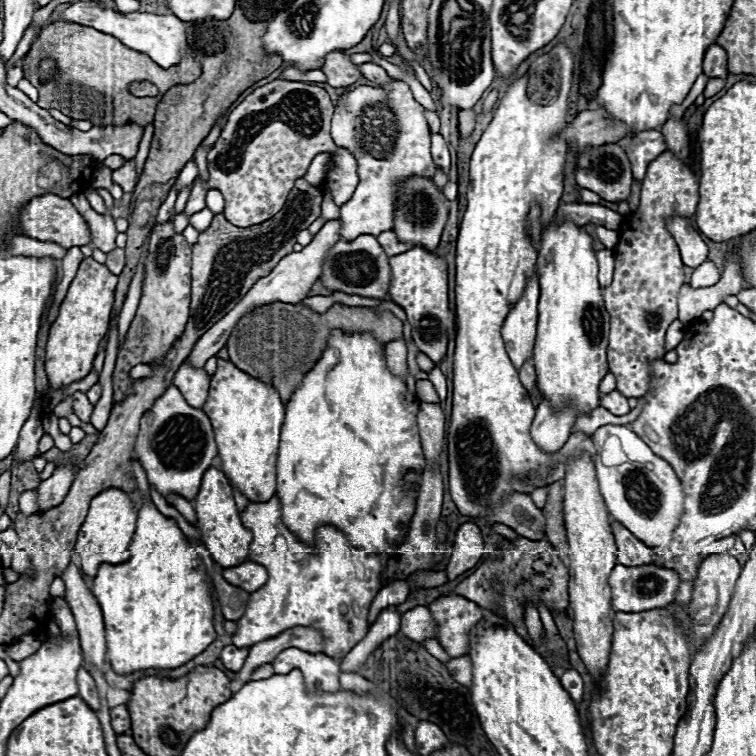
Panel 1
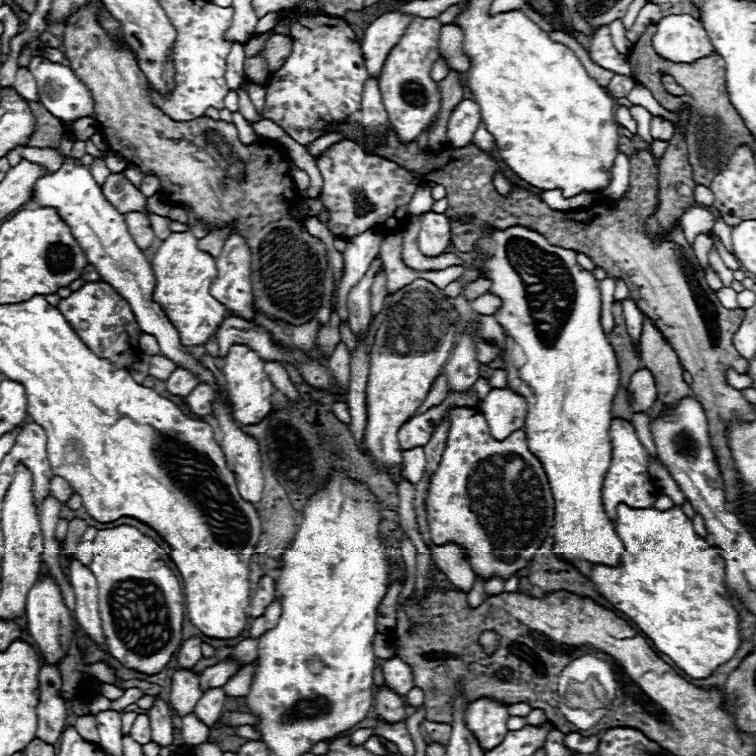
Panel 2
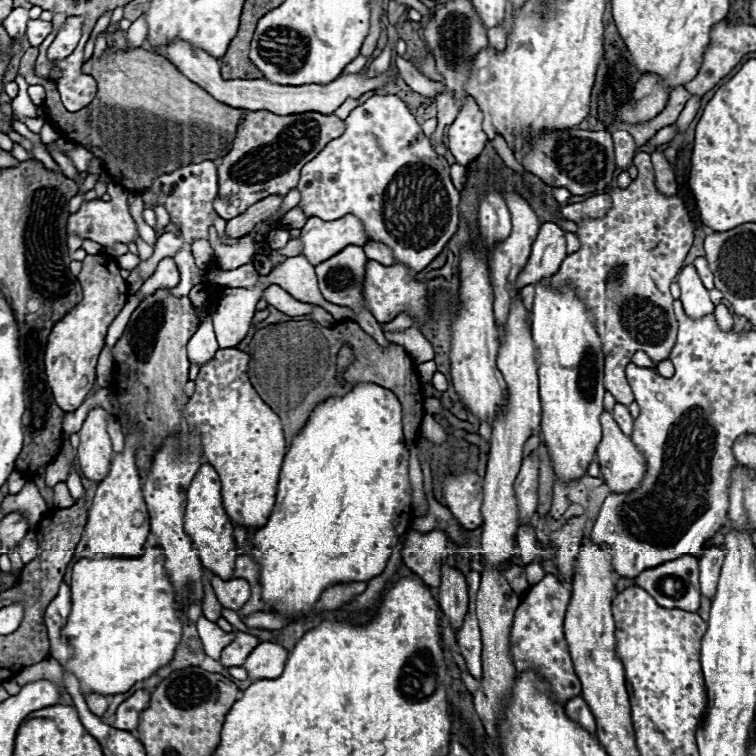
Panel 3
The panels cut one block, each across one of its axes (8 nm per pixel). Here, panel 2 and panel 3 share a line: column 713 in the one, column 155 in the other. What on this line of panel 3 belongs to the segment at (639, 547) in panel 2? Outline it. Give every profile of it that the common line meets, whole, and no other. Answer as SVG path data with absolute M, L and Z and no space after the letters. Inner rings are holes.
M146 548L140 556L130 558L82 558L72 570L72 612L62 628L62 634L70 638L74 646L74 658L62 664L68 672L80 680L82 694L100 692L122 694L128 692L136 682L150 678L156 670L170 664L176 646L182 640L182 622L174 606L174 586L164 568L166 556L158 548Z

